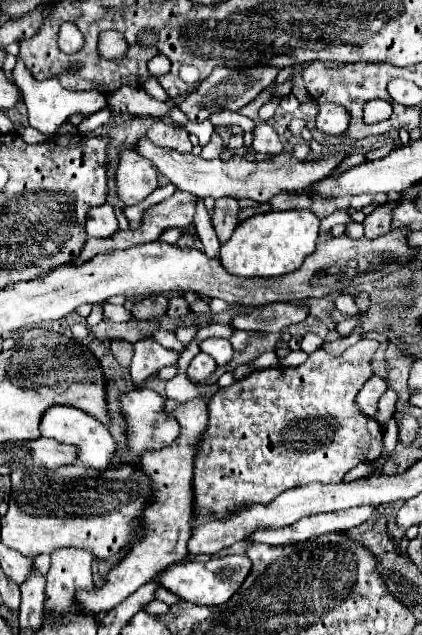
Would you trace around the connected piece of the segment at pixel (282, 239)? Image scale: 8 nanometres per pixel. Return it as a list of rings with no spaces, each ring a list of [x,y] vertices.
[[[284,210],[256,214],[234,228],[234,234],[220,248],[220,262],[234,276],[282,276],[294,272],[304,256],[312,254],[316,248],[316,238],[320,230],[320,220],[310,210]]]

